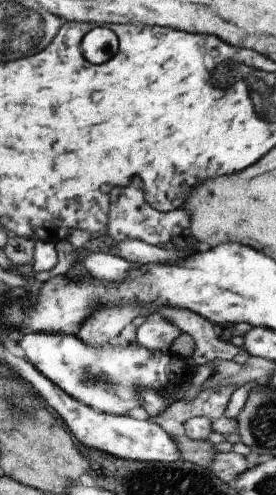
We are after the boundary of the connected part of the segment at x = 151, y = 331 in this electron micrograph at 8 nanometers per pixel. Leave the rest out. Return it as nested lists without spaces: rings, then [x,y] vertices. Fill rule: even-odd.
[[[152,313],[137,328],[135,342],[150,351],[169,353],[172,342],[180,334],[180,329],[174,323],[166,321],[160,313]]]

